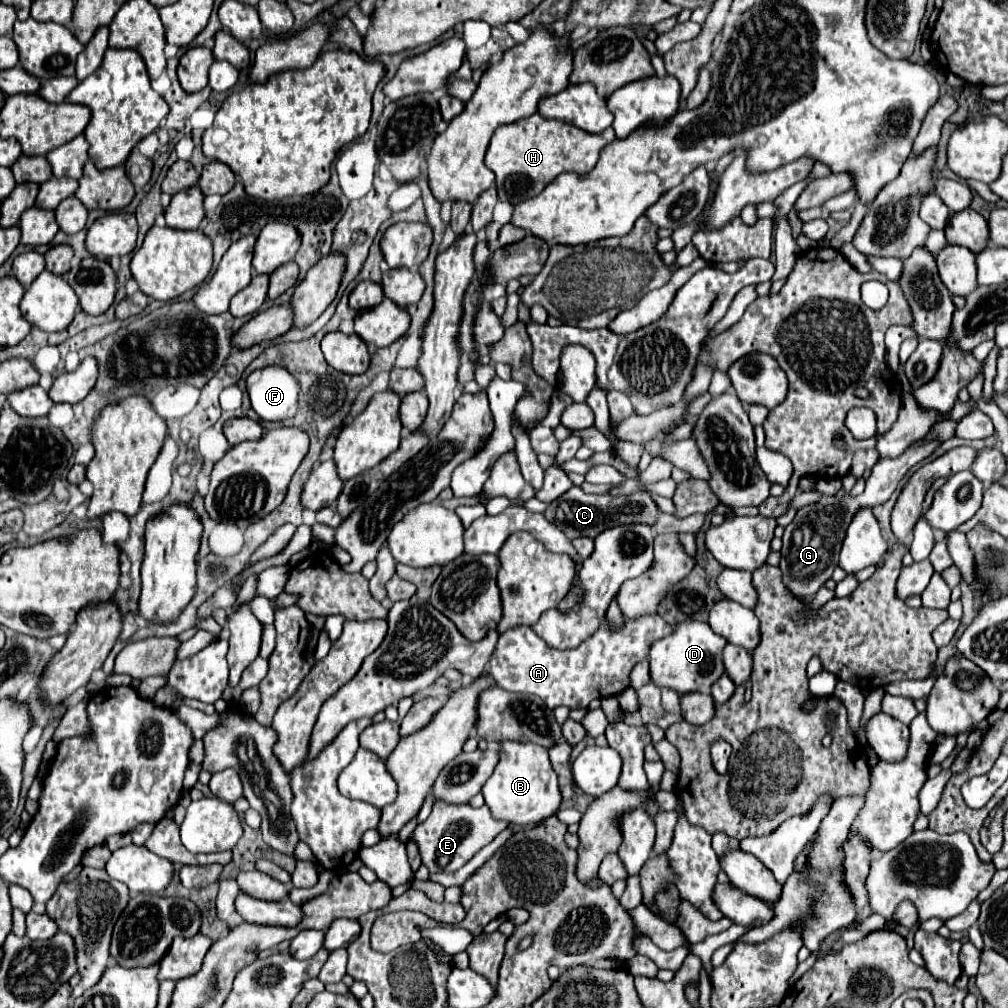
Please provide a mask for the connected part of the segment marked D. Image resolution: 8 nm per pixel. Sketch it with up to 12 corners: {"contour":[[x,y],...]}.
{"contour":[[707,622],[651,646],[651,680],[679,694],[711,686],[723,646]]}

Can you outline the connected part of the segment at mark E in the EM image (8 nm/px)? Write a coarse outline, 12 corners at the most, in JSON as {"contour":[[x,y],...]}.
{"contour":[[437,802],[415,828],[429,872],[455,872],[507,826]]}

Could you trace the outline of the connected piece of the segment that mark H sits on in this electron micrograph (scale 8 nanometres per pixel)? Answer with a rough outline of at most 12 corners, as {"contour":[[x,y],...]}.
{"contour":[[541,114],[495,130],[485,164],[499,200],[591,172],[613,128]]}

